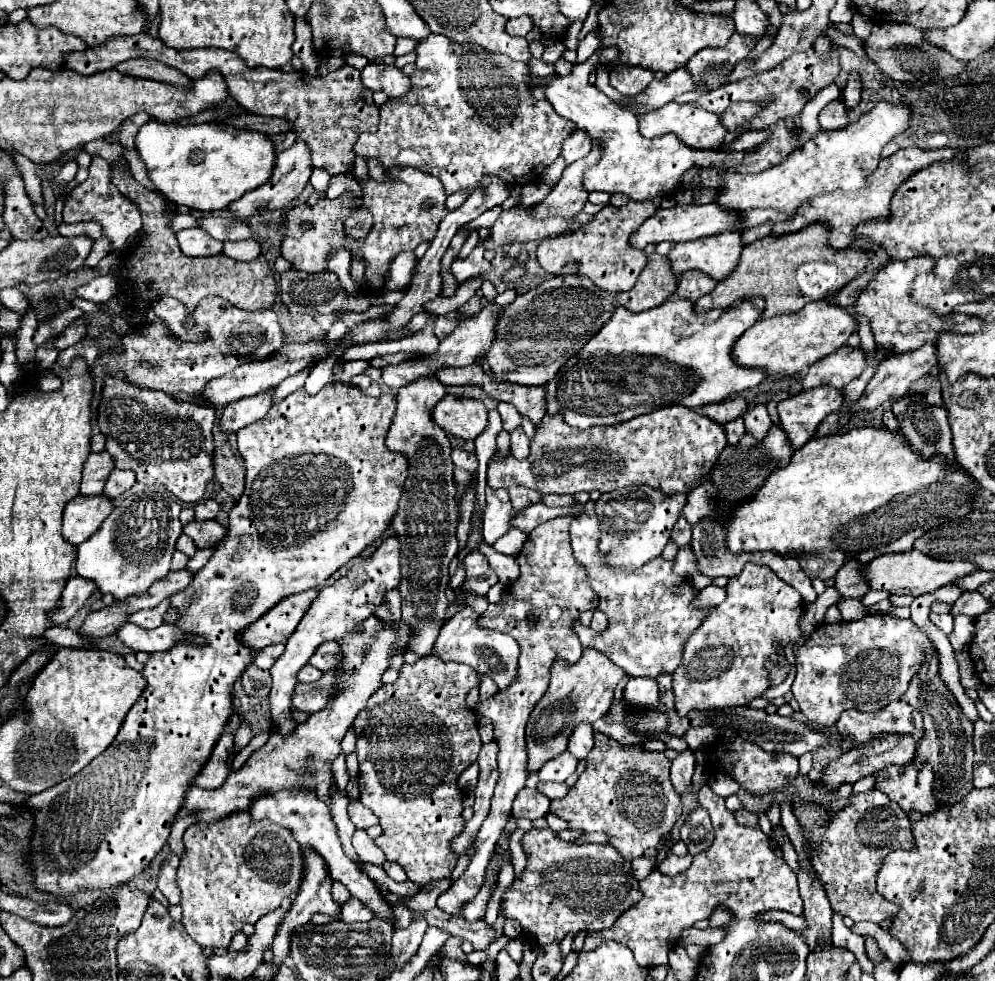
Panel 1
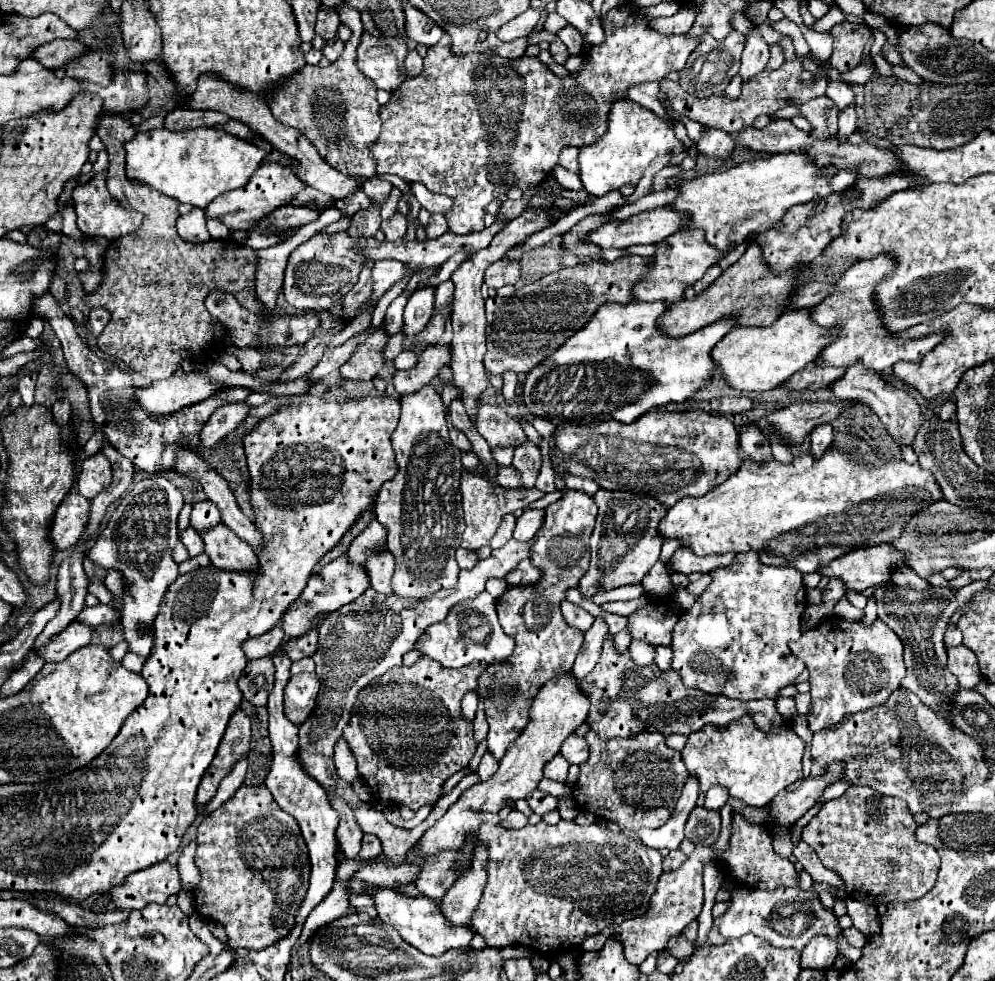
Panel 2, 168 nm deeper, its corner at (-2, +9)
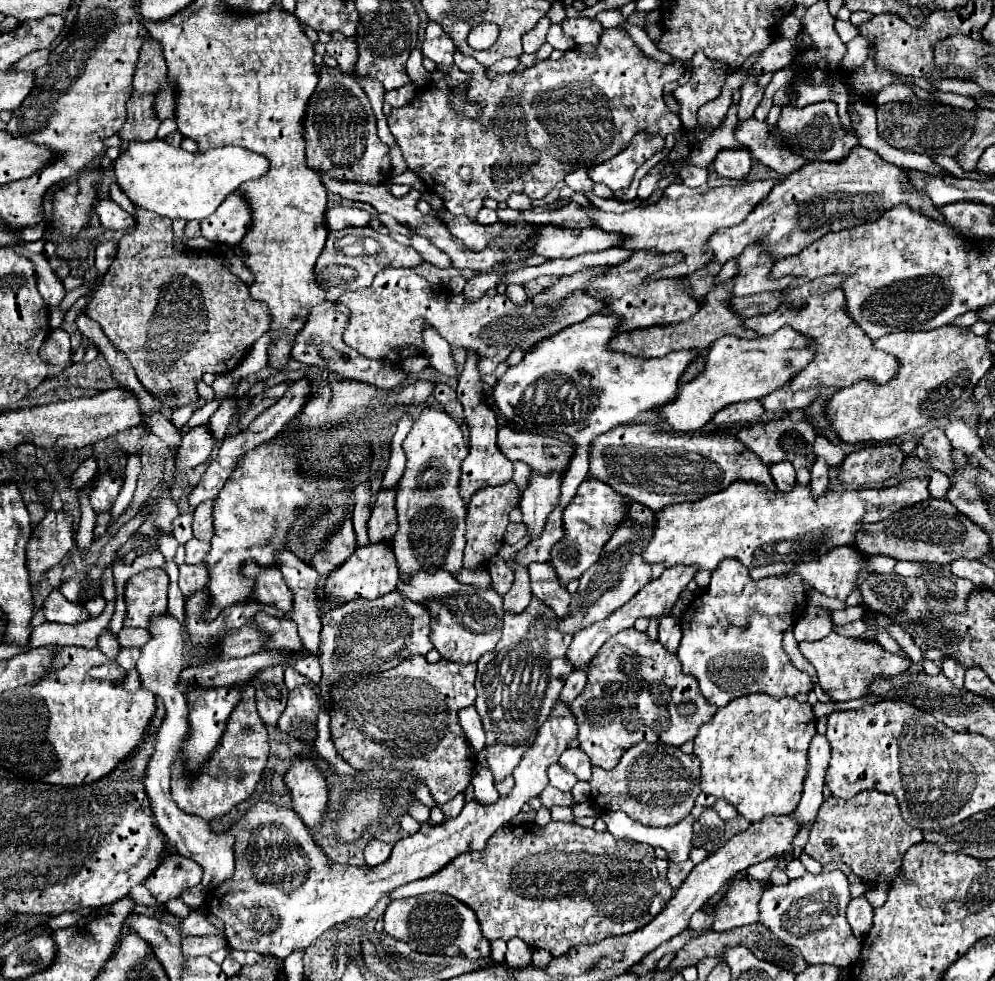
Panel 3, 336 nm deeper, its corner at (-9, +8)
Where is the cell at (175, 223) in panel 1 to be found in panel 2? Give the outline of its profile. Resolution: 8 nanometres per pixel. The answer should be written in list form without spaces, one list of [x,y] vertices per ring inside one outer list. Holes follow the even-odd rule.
[[[208,219],[208,232],[214,240],[229,239],[231,233],[218,219]]]

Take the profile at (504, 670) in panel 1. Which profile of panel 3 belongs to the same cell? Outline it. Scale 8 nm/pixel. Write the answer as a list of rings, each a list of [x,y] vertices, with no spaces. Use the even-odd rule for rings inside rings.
[[[417,572],[409,584],[399,582],[397,590],[415,602],[425,602],[431,612],[431,642],[439,650],[441,658],[455,664],[477,662],[485,652],[493,652],[501,638],[503,628],[503,598],[493,590],[481,590],[475,586],[453,580],[449,572]]]

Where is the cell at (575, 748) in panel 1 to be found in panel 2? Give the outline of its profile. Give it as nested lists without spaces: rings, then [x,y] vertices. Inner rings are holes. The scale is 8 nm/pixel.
[[[570,735],[570,737],[566,739],[566,743],[562,743],[560,755],[562,755],[568,763],[582,765],[582,763],[588,759],[588,743],[586,743],[586,739],[584,739],[584,737],[578,737],[578,735]]]

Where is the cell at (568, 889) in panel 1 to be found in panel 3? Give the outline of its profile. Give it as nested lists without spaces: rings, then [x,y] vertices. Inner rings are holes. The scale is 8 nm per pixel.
[[[569,822],[499,828],[481,852],[465,852],[465,856],[457,856],[457,860],[451,860],[441,872],[393,890],[389,900],[421,896],[427,892],[449,894],[475,910],[489,942],[495,938],[505,942],[521,938],[527,946],[545,948],[555,958],[565,954],[571,946],[597,944],[609,936],[621,936],[643,928],[673,896],[673,888],[667,880],[667,860],[657,858],[653,846],[617,840],[609,832],[597,832]]]

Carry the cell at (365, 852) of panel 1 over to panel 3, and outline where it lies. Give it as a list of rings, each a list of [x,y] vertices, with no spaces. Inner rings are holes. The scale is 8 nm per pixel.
[[[373,838],[373,840],[369,840],[369,844],[365,846],[365,862],[371,864],[371,866],[385,862],[385,860],[389,858],[389,854],[391,854],[391,844],[387,844],[387,842],[383,842],[383,840]]]

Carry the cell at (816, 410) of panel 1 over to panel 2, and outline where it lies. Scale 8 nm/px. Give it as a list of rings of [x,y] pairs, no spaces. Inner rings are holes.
[[[856,363],[854,367],[850,367],[850,371],[846,371],[846,375],[842,379],[838,379],[836,383],[830,385],[830,391],[842,399],[864,401],[880,417],[882,425],[886,427],[888,435],[892,437],[892,441],[896,445],[912,445],[912,441],[922,425],[922,411],[920,411],[918,403],[912,397],[908,397],[908,393],[904,389],[896,389],[896,387],[884,383],[876,375],[876,371],[862,371],[860,363]]]

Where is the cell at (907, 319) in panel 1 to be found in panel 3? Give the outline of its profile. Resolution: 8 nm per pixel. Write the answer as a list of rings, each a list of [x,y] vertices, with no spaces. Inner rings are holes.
[[[841,276],[815,278],[815,280],[809,280],[797,288],[787,288],[783,302],[779,304],[779,308],[775,312],[765,314],[765,316],[753,316],[753,318],[745,320],[745,326],[755,330],[759,336],[773,334],[775,330],[779,330],[785,324],[789,324],[797,332],[801,332],[817,342],[815,358],[809,362],[809,366],[805,370],[801,370],[791,380],[791,390],[805,390],[805,388],[813,388],[813,386],[841,386],[841,388],[845,388],[845,386],[851,386],[861,380],[885,384],[897,374],[897,360],[893,360],[893,356],[889,356],[889,352],[877,352],[877,348],[873,348],[873,342],[869,340],[869,336],[865,336],[865,332],[861,328],[857,328],[857,324],[853,324],[853,318],[845,312],[845,292],[841,288]]]

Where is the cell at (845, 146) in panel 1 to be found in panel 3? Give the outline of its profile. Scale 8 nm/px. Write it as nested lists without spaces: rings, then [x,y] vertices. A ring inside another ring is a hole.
[[[767,178],[767,180],[753,180],[737,186],[719,186],[719,188],[709,188],[709,186],[699,186],[699,188],[689,188],[685,184],[671,184],[665,188],[665,194],[659,202],[649,204],[645,208],[635,208],[627,210],[623,214],[613,214],[613,212],[599,212],[593,220],[597,228],[603,228],[607,232],[621,232],[627,236],[623,242],[623,248],[631,250],[659,250],[659,252],[671,252],[679,250],[685,254],[685,260],[679,262],[677,266],[663,268],[655,276],[683,276],[691,274],[705,264],[713,260],[709,252],[701,252],[703,246],[707,246],[709,236],[719,230],[727,228],[733,224],[739,224],[765,196],[771,192],[775,184],[779,184],[779,178]]]

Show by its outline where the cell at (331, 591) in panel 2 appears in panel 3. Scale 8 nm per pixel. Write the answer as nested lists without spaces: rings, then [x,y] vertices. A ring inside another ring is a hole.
[[[369,544],[359,546],[345,564],[337,566],[333,572],[325,576],[323,582],[323,596],[325,604],[321,604],[321,612],[329,612],[333,608],[341,608],[343,604],[349,604],[353,600],[373,600],[377,596],[385,596],[387,592],[393,592],[399,582],[399,572],[395,566],[395,556],[389,544]]]

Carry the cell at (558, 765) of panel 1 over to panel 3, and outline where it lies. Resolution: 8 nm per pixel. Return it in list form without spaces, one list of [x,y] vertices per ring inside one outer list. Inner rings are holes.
[[[561,764],[549,766],[549,784],[551,786],[567,792],[575,786],[575,782],[577,782],[577,778],[571,776],[571,772],[565,772],[565,768],[561,768]]]

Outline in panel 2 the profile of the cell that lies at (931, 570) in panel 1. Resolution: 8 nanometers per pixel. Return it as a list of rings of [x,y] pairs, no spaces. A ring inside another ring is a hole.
[[[884,543],[854,549],[816,571],[830,579],[840,579],[848,591],[866,591],[878,583],[888,583],[894,565],[900,563],[904,563],[902,555]]]

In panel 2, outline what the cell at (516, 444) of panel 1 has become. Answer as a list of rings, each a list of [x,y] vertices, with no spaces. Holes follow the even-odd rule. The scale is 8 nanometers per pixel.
[[[530,441],[524,443],[522,447],[516,447],[512,465],[520,471],[522,487],[524,489],[534,489],[534,483],[536,483],[536,477],[540,473],[540,465],[542,465],[540,449]]]

